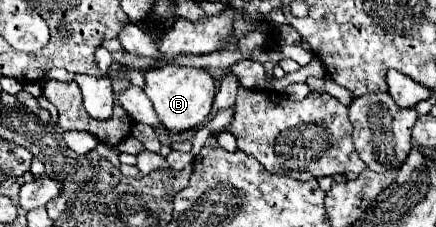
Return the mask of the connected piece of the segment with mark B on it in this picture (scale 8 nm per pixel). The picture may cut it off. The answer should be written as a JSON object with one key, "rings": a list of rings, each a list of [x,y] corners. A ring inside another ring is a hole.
{"rings":[[[165,64],[145,72],[145,94],[151,98],[153,108],[163,126],[171,132],[183,132],[201,126],[211,114],[215,90],[217,86],[213,76],[203,68]]]}

